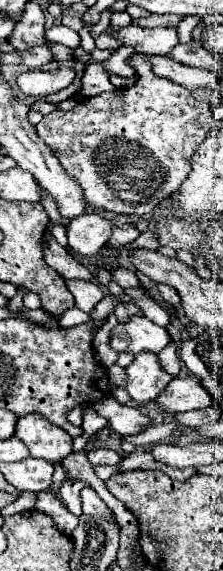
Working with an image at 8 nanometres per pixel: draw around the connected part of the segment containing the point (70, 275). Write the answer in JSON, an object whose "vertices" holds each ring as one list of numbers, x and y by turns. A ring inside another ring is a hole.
{"vertices":[[48,232,44,234,44,260,48,262,50,268,54,268,64,280,84,280,92,282,92,272,82,266,74,256,68,254,64,246,60,246,54,236]]}

